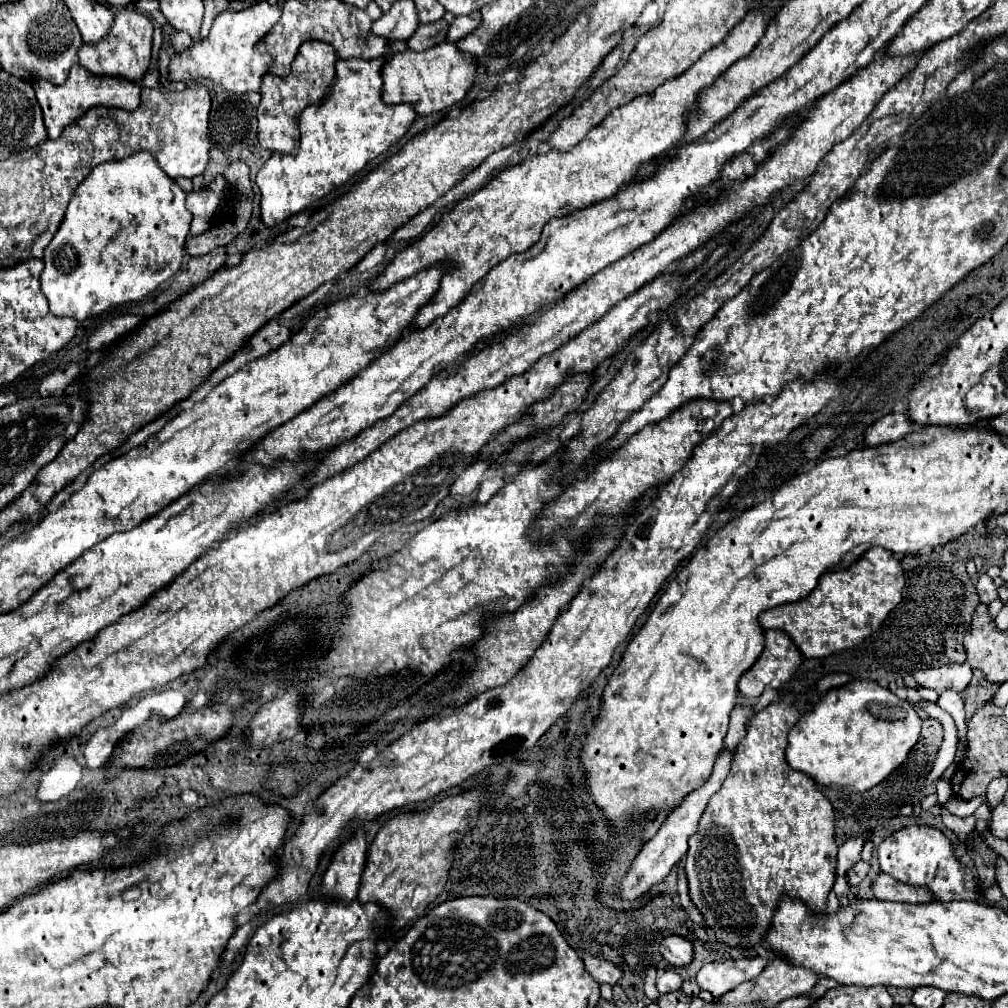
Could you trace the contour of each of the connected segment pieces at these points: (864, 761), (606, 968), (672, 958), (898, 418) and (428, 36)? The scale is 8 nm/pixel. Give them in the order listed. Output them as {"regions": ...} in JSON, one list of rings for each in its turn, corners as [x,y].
{"regions":[[[[851,681],[843,687],[829,689],[815,703],[813,711],[803,715],[801,721],[789,731],[787,763],[793,769],[811,775],[819,785],[863,793],[885,781],[891,771],[905,763],[919,737],[921,719],[909,701],[899,699],[895,693],[879,687],[875,681]]],[[[583,953],[583,963],[585,963],[587,973],[589,973],[597,983],[615,985],[615,983],[619,983],[619,979],[623,977],[623,971],[621,971],[619,967],[615,967],[615,965],[609,963],[609,961],[591,957],[591,955],[587,955],[587,953]]],[[[669,935],[661,941],[659,947],[663,959],[673,967],[685,967],[693,961],[693,945],[689,939],[679,935]]],[[[891,413],[881,419],[877,419],[867,431],[865,431],[865,443],[869,447],[873,445],[883,445],[883,443],[893,443],[903,439],[913,431],[913,423],[907,415],[901,413]]],[[[445,19],[433,23],[433,25],[419,25],[415,35],[411,39],[407,39],[407,45],[413,51],[431,49],[433,45],[439,45],[439,43],[445,41],[447,31],[449,31],[449,23]]]]}

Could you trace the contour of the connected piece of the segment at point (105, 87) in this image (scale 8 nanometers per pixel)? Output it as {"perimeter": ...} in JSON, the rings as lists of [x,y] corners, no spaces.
{"perimeter":[[[73,65],[71,67],[69,79],[63,85],[45,83],[41,79],[41,81],[33,83],[33,89],[35,89],[35,97],[37,97],[37,101],[41,105],[41,111],[43,111],[43,119],[45,119],[45,127],[47,127],[49,139],[57,139],[61,135],[61,131],[69,123],[73,123],[79,115],[83,115],[91,107],[103,105],[103,107],[117,107],[117,109],[133,111],[141,103],[141,87],[137,83],[131,83],[131,81],[121,79],[121,77],[93,75],[81,65]]]}

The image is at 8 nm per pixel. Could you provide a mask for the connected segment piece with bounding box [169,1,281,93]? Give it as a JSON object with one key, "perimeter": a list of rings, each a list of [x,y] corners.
{"perimeter":[[[267,1],[257,3],[257,7],[249,7],[241,13],[231,13],[231,11],[221,13],[215,19],[209,37],[205,37],[199,43],[193,43],[187,51],[181,51],[171,59],[169,79],[185,81],[185,83],[211,79],[213,83],[223,85],[227,91],[233,93],[259,91],[261,77],[269,71],[273,59],[269,53],[259,53],[255,45],[271,31],[271,27],[279,19],[281,19],[281,7],[269,5]]]}

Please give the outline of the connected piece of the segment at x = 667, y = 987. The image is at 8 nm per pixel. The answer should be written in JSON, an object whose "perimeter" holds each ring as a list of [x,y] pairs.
{"perimeter":[[[673,969],[661,971],[661,973],[657,975],[657,989],[659,989],[661,995],[681,989],[681,977],[679,977],[679,973],[675,973]]]}

